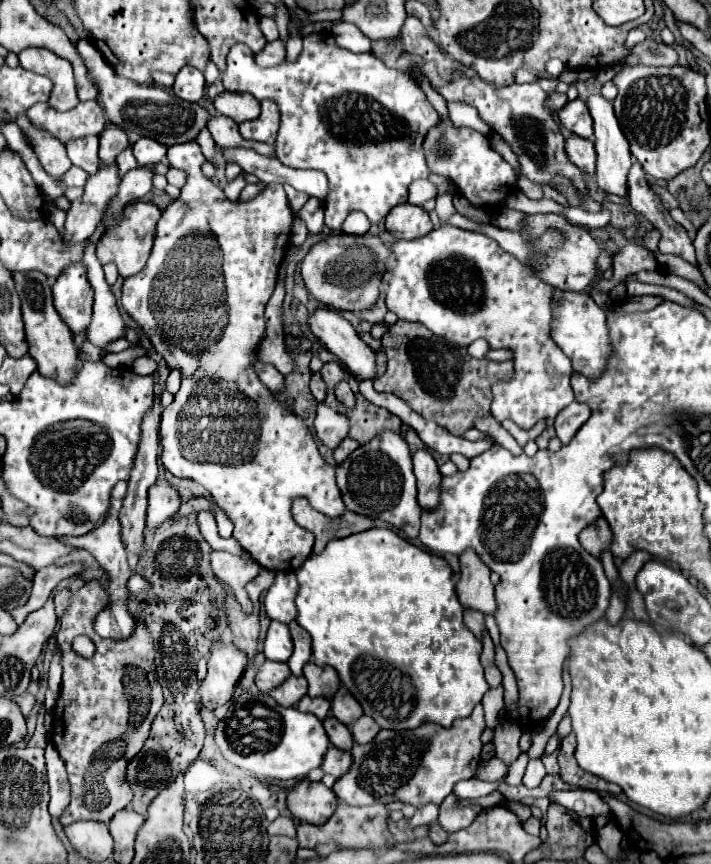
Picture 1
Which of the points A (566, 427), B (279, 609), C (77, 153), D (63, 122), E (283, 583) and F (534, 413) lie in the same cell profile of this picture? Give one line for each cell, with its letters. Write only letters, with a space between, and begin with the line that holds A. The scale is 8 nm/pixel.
A
B E
C
D
F

